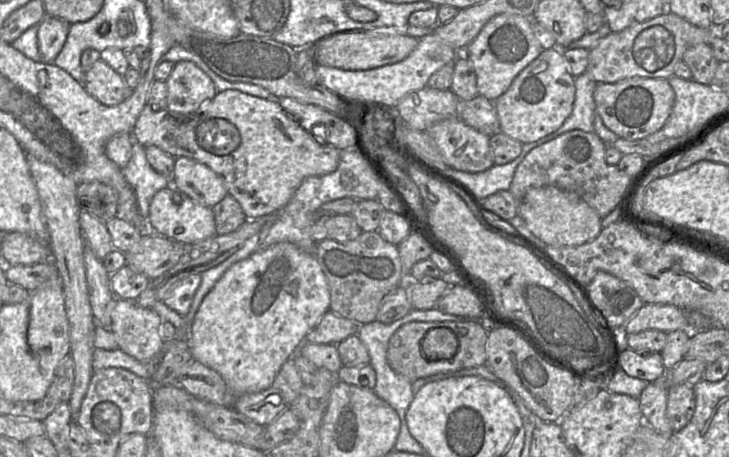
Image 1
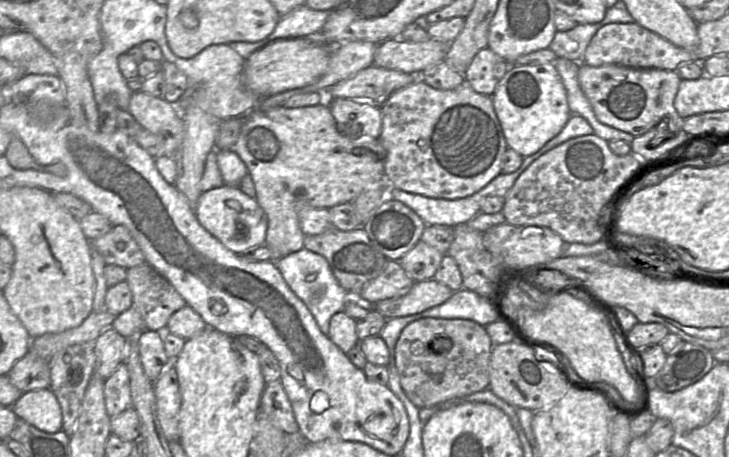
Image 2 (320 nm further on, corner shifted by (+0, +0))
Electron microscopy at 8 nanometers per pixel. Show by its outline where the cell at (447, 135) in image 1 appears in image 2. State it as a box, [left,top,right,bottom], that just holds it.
[379,79,507,198]

